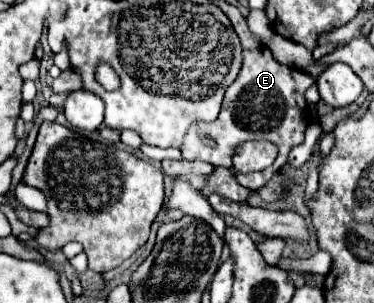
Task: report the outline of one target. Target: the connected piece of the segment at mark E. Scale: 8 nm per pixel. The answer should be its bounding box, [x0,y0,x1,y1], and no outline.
[180,47,312,189]

